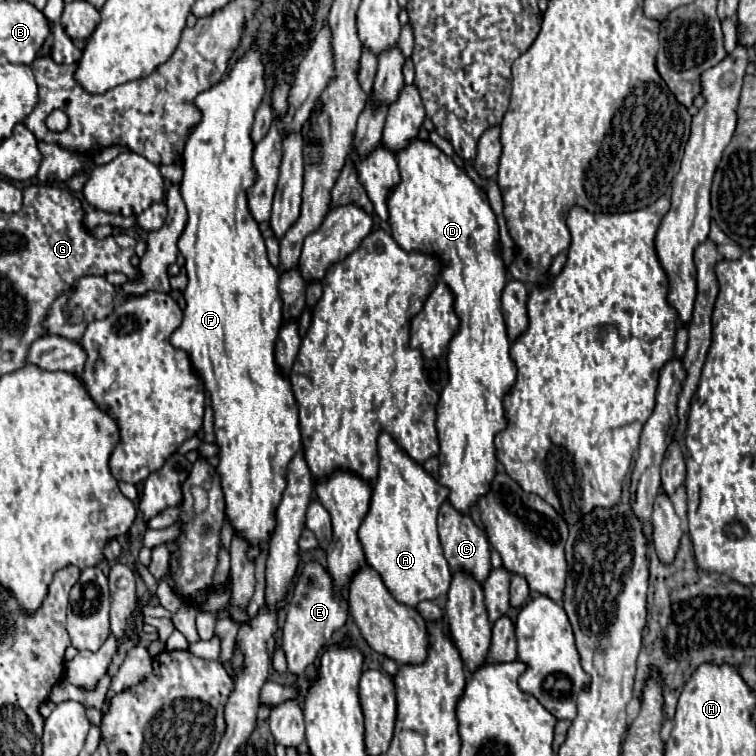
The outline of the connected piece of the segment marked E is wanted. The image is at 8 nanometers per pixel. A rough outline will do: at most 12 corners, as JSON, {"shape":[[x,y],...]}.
{"shape":[[318,563],[298,573],[282,635],[302,675],[348,621]]}

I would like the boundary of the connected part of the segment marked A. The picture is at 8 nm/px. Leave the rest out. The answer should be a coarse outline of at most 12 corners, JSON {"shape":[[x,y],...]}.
{"shape":[[388,433],[358,529],[398,603],[448,593],[448,489]]}

